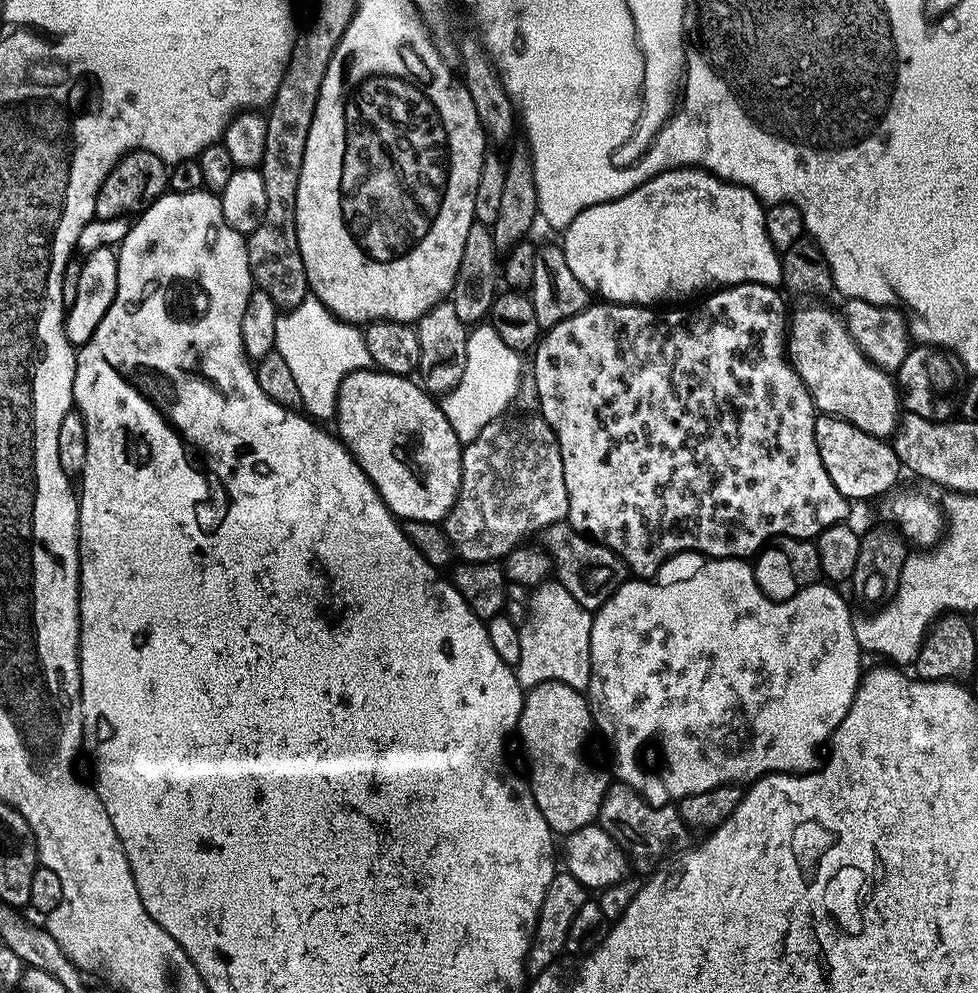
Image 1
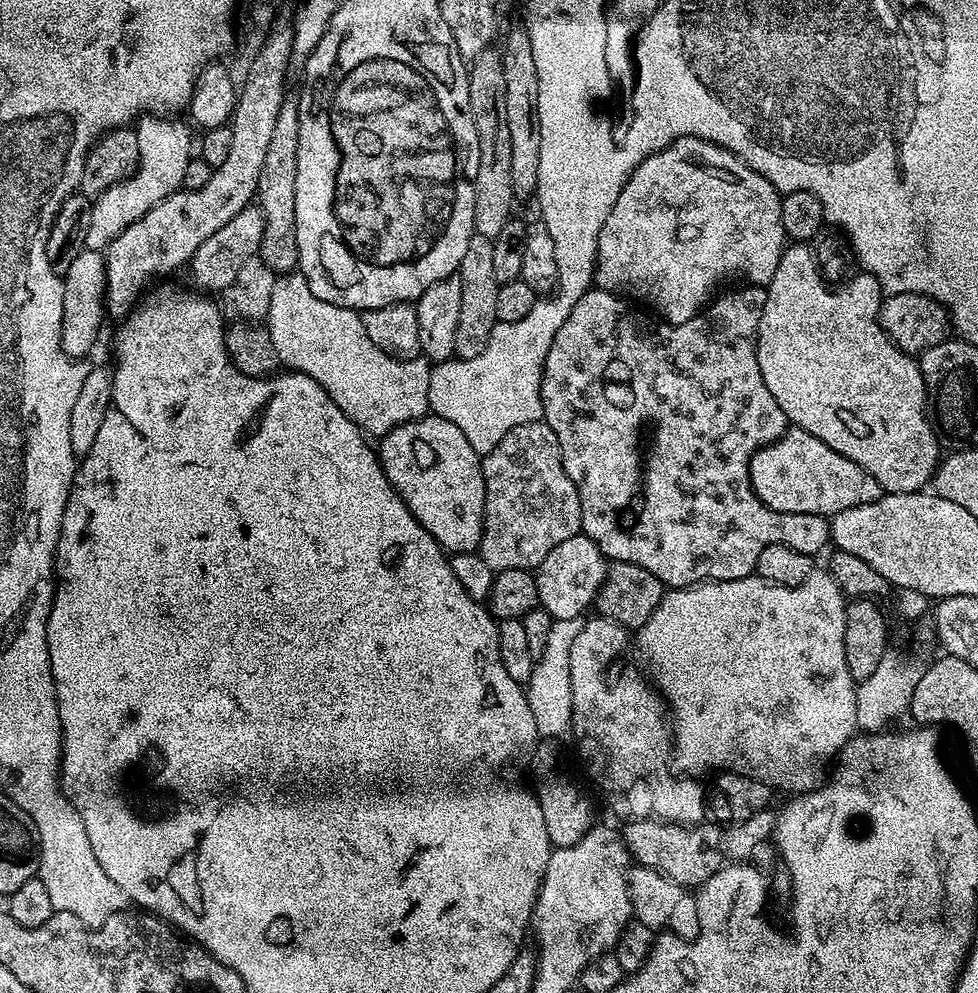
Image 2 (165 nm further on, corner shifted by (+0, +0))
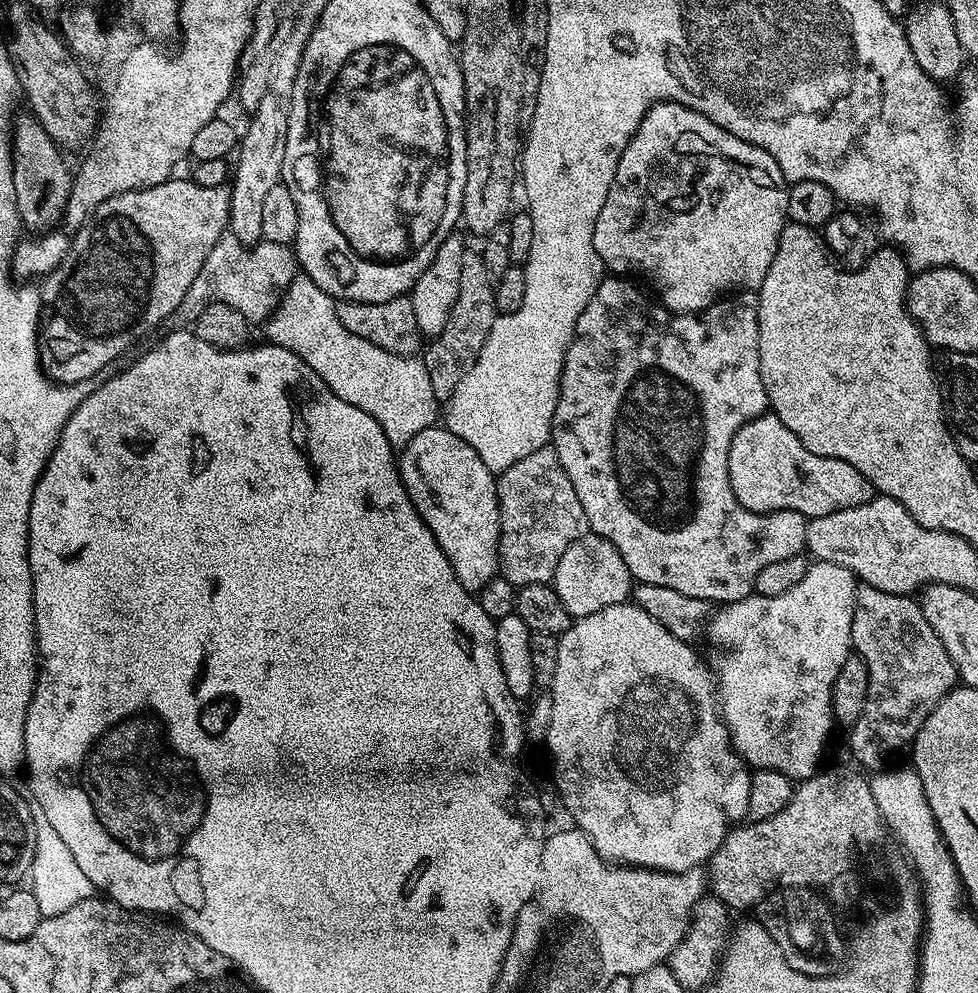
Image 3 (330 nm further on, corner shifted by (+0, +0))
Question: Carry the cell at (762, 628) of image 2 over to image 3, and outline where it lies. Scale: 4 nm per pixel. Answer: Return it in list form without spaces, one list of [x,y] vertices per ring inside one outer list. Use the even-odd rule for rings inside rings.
[[[817,560],[809,563],[806,575],[802,582],[798,582],[786,594],[777,596],[757,596],[755,594],[735,600],[732,604],[726,604],[715,609],[714,615],[709,619],[706,628],[708,638],[712,638],[716,644],[724,644],[724,653],[714,663],[714,679],[718,693],[718,703],[722,709],[722,719],[728,725],[732,738],[733,749],[741,761],[752,764],[753,769],[765,768],[766,770],[778,770],[778,774],[786,774],[793,782],[808,780],[815,776],[821,767],[820,759],[824,756],[824,747],[828,744],[828,735],[834,727],[834,719],[831,706],[831,692],[834,690],[834,680],[838,676],[842,664],[853,651],[852,623],[854,622],[854,610],[856,609],[856,575],[846,566],[838,566],[834,562],[822,562]]]

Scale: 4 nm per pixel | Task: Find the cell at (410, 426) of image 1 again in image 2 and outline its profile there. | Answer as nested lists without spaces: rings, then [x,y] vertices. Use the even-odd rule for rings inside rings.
[[[435,414],[406,422],[382,437],[378,444],[378,455],[386,478],[404,499],[410,514],[414,514],[416,521],[439,542],[445,553],[475,552],[479,549],[486,506],[482,456],[474,450],[474,446],[470,446],[470,442],[466,442],[466,434],[462,434],[454,422],[446,422],[446,418]]]

